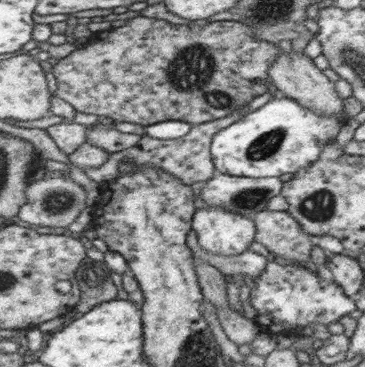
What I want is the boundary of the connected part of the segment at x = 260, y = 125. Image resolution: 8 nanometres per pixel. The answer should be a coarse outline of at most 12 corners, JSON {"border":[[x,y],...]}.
{"border":[[271,97],[211,136],[221,174],[307,169],[339,129]]}

